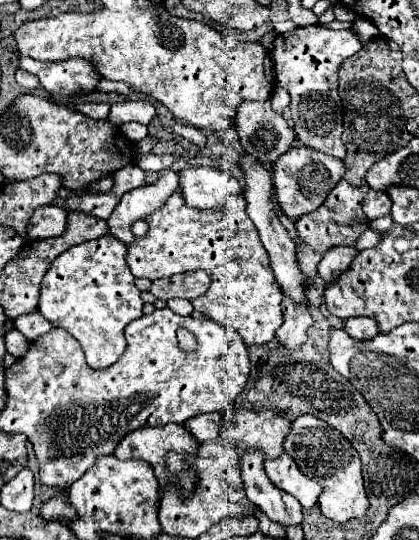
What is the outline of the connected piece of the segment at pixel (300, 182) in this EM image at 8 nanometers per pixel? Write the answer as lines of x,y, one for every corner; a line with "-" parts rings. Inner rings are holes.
300,146
300,148
290,148
286,154
282,154
274,162
274,184
276,184
276,198
280,202
282,212
288,218
300,218
302,214
314,212
330,194
330,190
340,182
344,174
344,162
322,154
314,148

